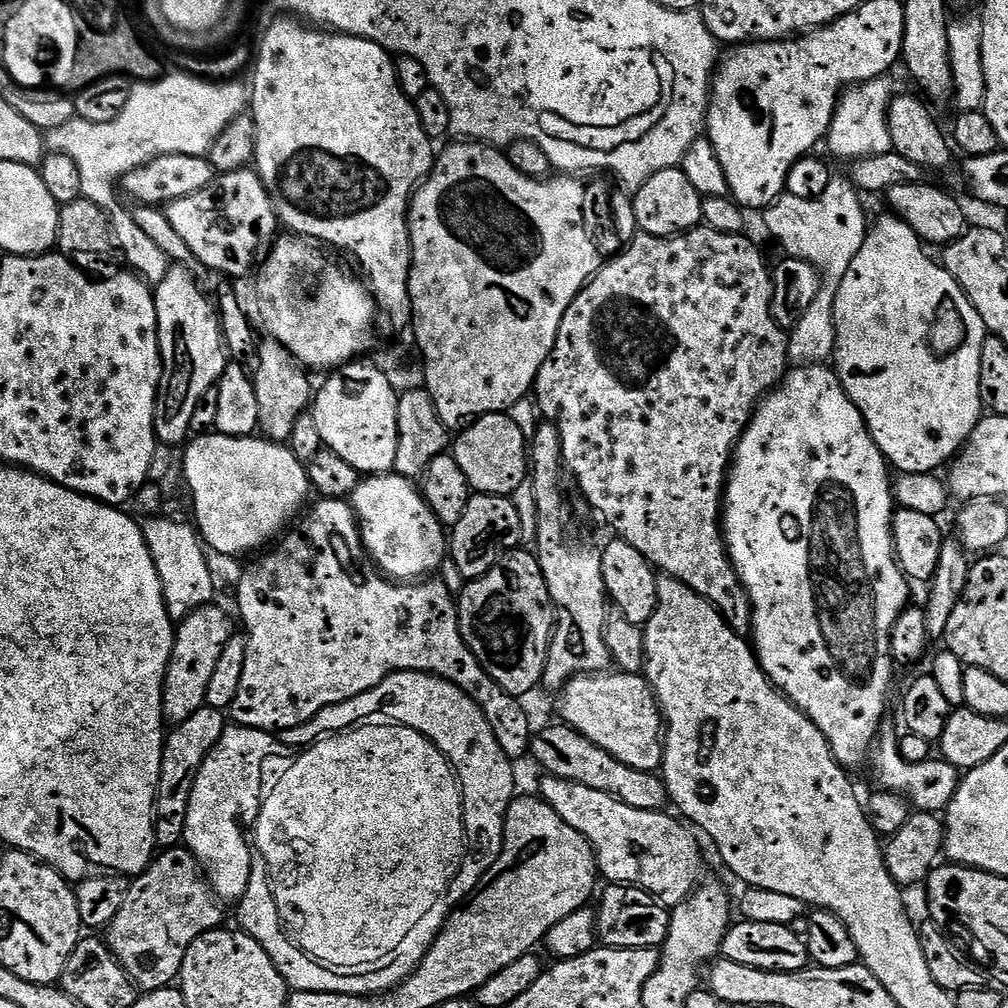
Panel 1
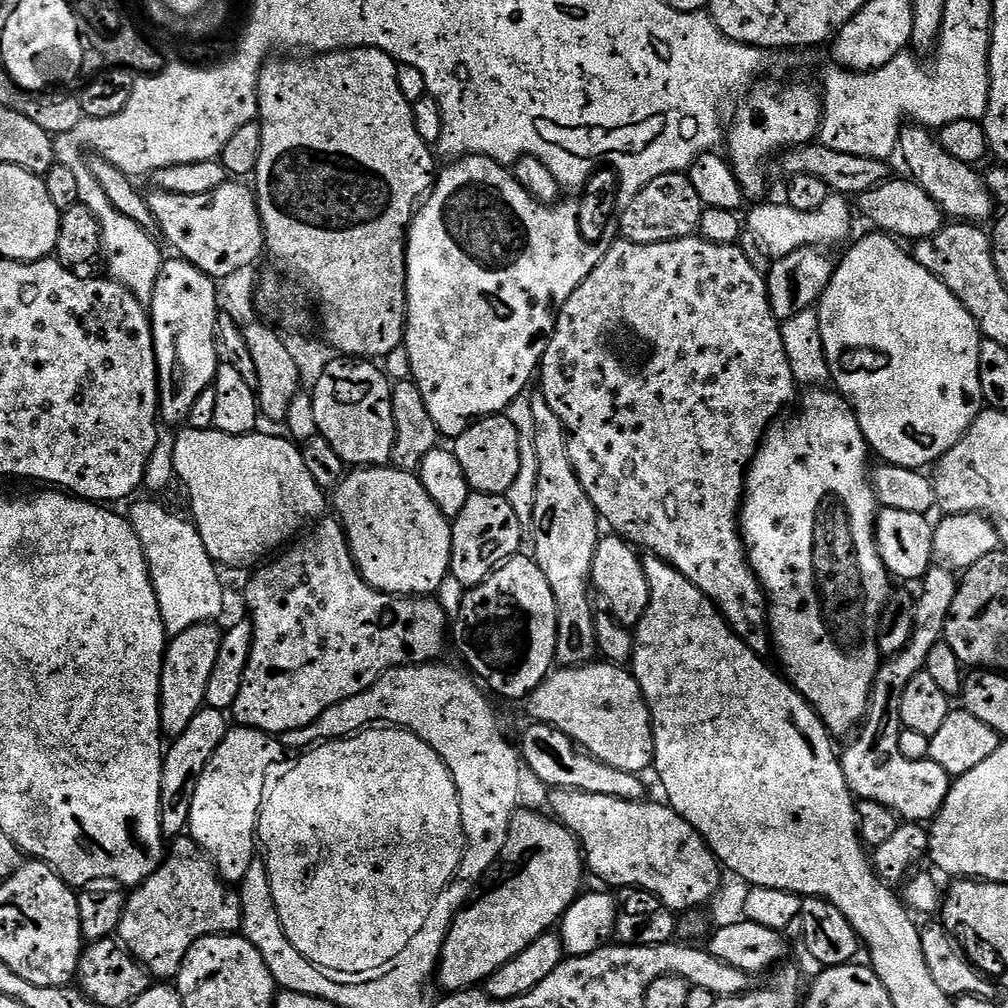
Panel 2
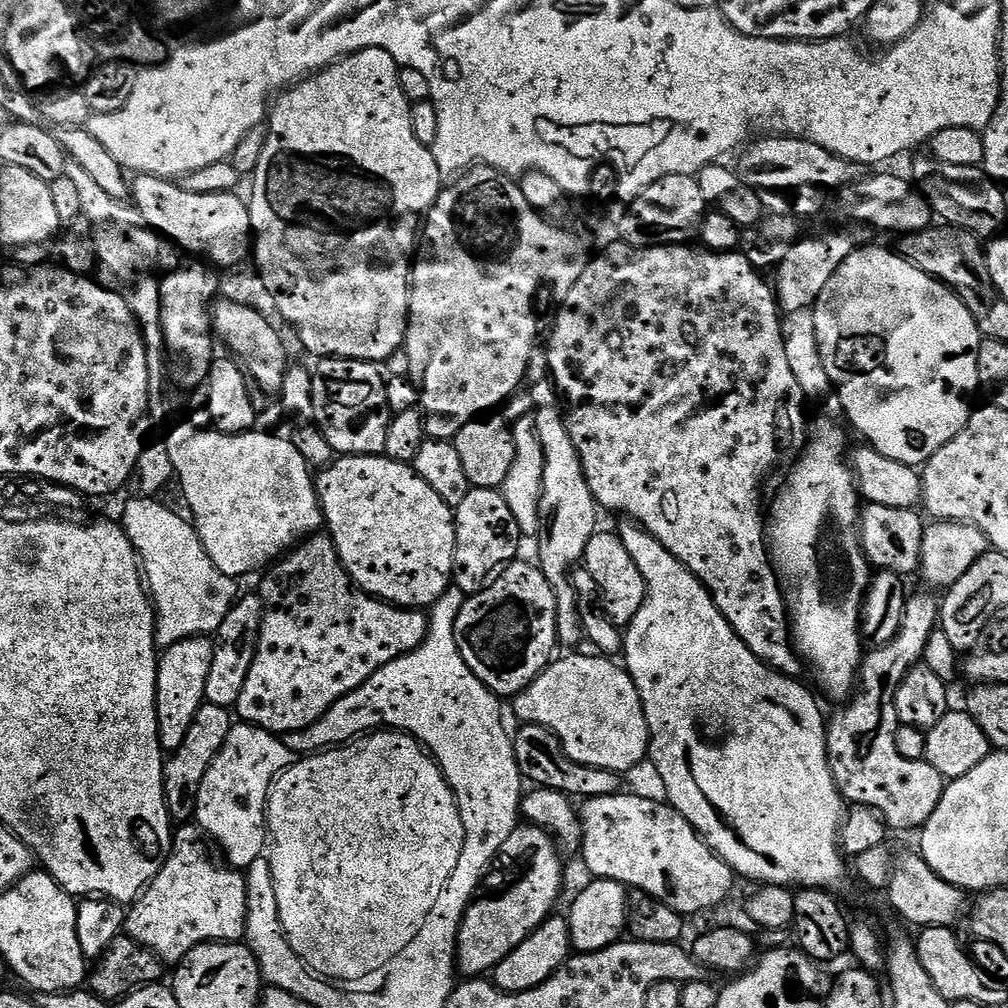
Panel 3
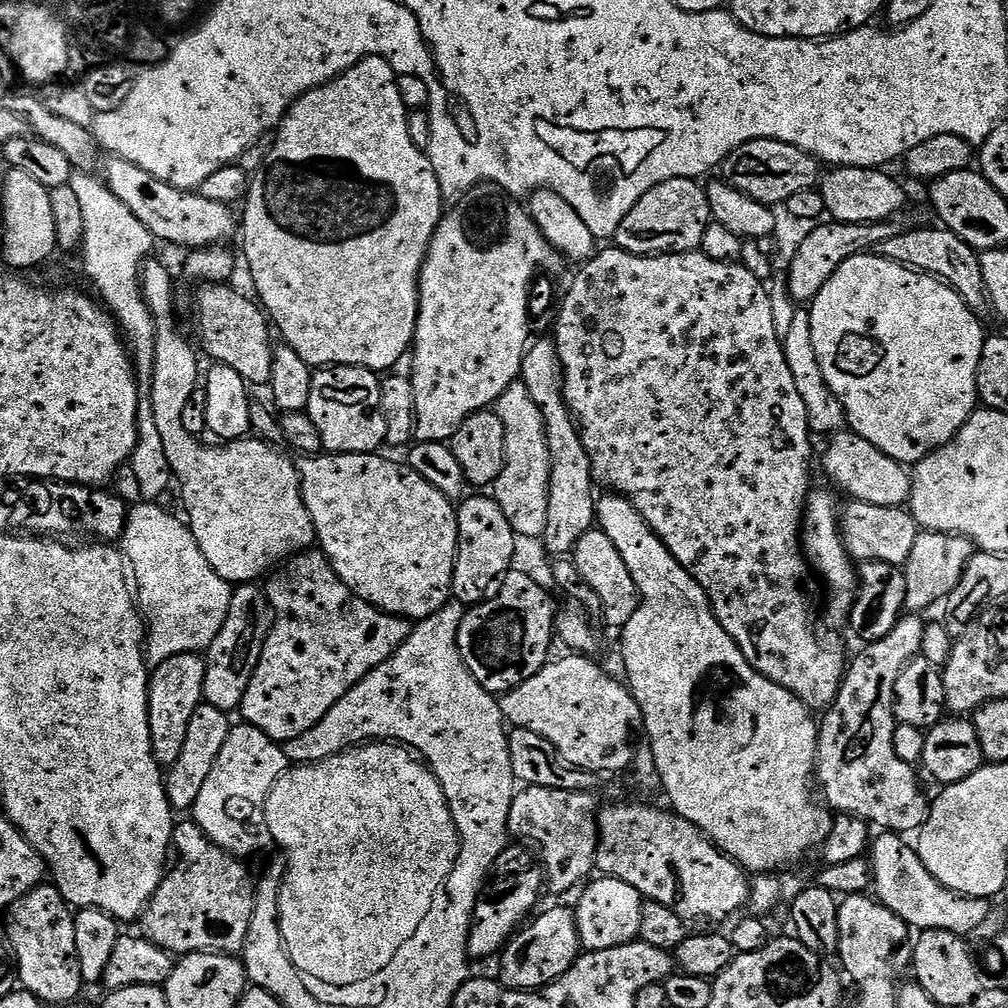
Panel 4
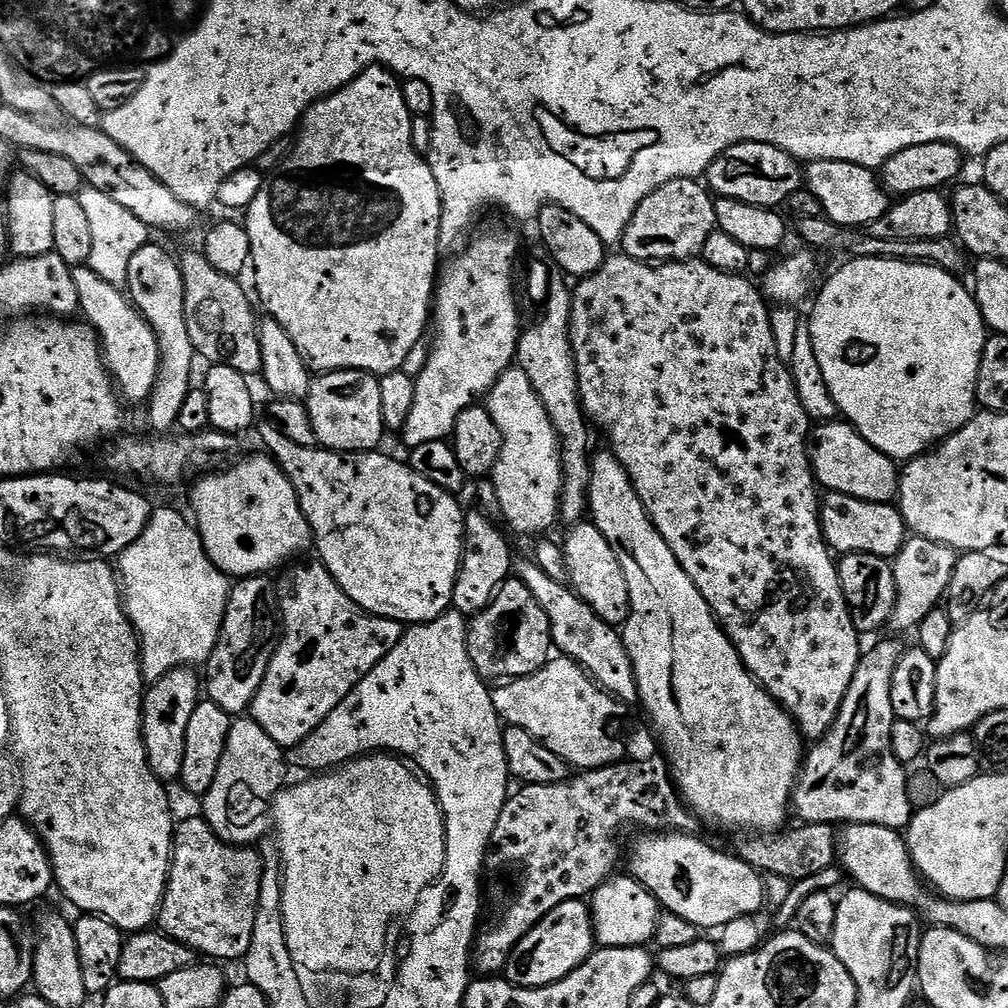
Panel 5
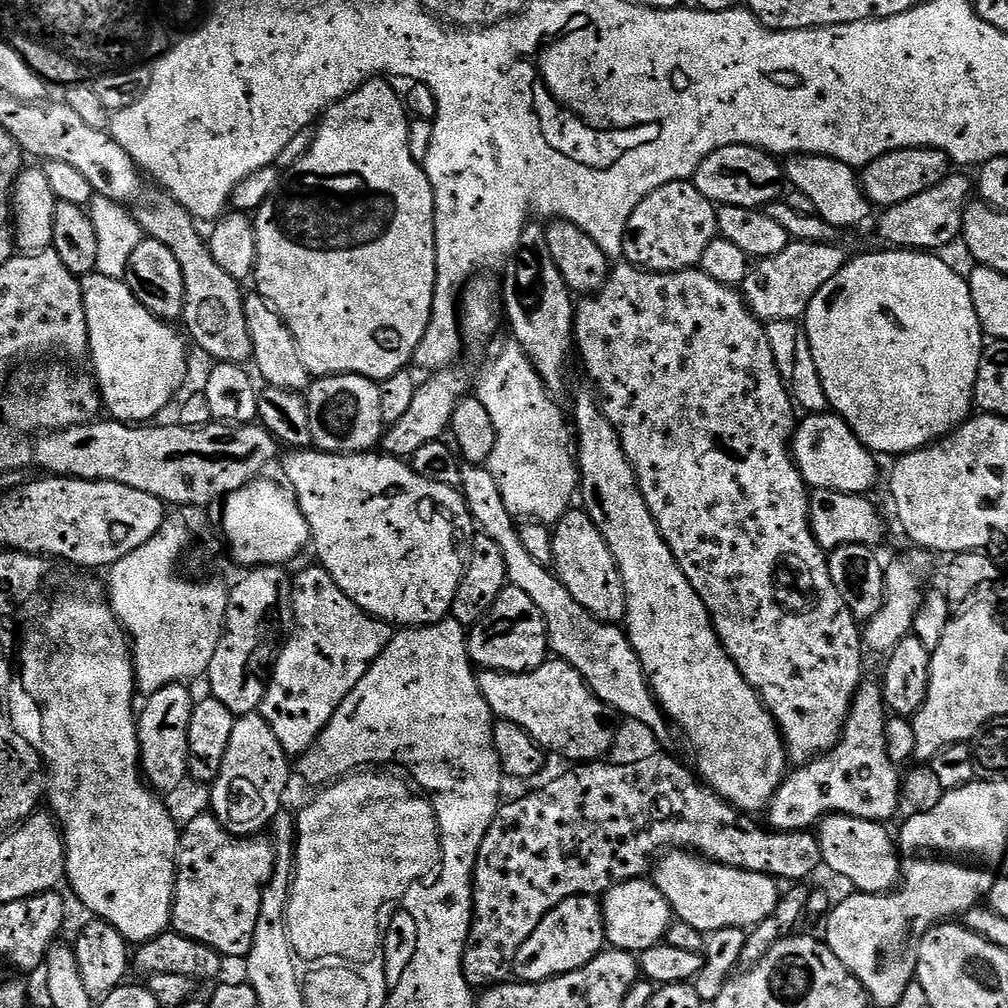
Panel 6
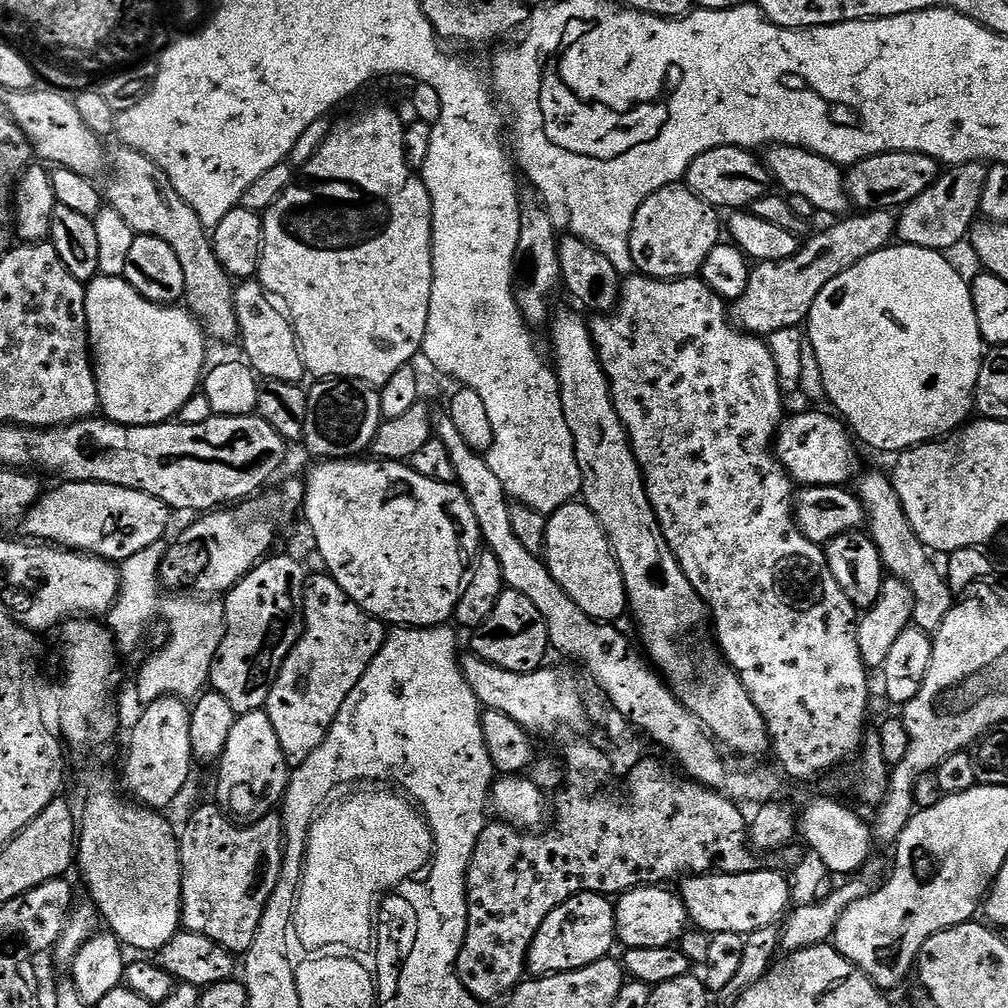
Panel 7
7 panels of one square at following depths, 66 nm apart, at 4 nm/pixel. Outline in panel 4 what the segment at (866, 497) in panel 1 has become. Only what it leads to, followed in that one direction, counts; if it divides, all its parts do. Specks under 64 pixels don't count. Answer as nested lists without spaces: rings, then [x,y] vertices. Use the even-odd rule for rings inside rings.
[[[813,491],[808,497],[804,509],[804,527],[802,529],[802,551],[808,563],[824,579],[824,588],[828,591],[828,616],[834,623],[845,623],[851,617],[856,601],[858,587],[858,568],[851,556],[844,538],[840,534],[841,509],[836,508],[836,500],[828,492]]]

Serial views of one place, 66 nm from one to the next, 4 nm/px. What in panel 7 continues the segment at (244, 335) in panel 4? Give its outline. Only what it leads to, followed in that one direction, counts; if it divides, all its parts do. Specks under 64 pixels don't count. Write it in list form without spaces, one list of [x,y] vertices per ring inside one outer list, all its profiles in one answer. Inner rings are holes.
[[[120,150],[113,160],[111,157],[110,172],[111,168],[108,192],[106,188],[107,203],[125,219],[136,236],[153,236],[174,250],[178,262],[182,262],[186,307],[204,327],[205,337],[212,342],[235,341],[240,335],[240,327],[234,310],[234,280],[218,262],[209,229],[176,193],[174,186],[170,186],[170,178],[166,178],[164,171],[141,152]]]

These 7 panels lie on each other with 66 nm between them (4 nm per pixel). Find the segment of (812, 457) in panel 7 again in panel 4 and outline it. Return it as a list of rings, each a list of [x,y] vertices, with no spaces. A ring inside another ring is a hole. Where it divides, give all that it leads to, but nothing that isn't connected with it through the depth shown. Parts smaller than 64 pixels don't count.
[[[845,430],[831,433],[828,449],[824,452],[824,472],[848,495],[852,500],[870,502],[874,506],[890,506],[891,508],[905,507],[912,498],[912,477],[909,469],[890,458],[878,446],[874,446],[869,440],[863,440],[856,432]]]

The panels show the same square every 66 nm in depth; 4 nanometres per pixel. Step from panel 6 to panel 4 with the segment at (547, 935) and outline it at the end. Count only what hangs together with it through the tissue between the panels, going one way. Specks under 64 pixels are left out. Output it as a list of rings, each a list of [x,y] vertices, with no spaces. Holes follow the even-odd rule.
[[[568,907],[548,908],[544,913],[542,912],[527,926],[521,927],[499,953],[498,979],[506,988],[513,990],[547,988],[559,976],[566,974],[566,970],[570,970],[572,963],[582,955],[575,911]]]

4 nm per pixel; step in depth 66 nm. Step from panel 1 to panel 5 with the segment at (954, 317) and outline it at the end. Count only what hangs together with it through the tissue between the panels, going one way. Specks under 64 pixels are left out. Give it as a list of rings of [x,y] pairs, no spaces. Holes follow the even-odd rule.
[[[852,258],[844,264],[824,285],[819,285],[818,291],[815,293],[814,301],[816,305],[812,308],[812,317],[807,317],[806,327],[808,329],[808,337],[814,342],[814,354],[818,357],[818,366],[822,366],[822,378],[826,378],[826,386],[830,390],[830,394],[834,398],[839,415],[843,417],[847,423],[851,424],[853,428],[857,428],[862,434],[862,438],[866,438],[866,442],[870,442],[870,446],[874,446],[882,454],[886,454],[892,460],[897,462],[907,462],[909,460],[915,460],[916,457],[924,455],[925,452],[936,447],[941,440],[947,440],[949,436],[952,436],[958,430],[962,430],[972,420],[973,416],[977,415],[978,405],[976,403],[976,383],[978,382],[978,370],[980,369],[980,363],[982,362],[982,350],[986,346],[990,335],[990,329],[987,324],[984,323],[982,314],[980,313],[980,307],[976,305],[976,297],[962,281],[956,280],[957,278],[953,273],[948,272],[944,268],[940,268],[937,264],[931,262],[913,262],[910,260],[883,260],[882,258]]]

